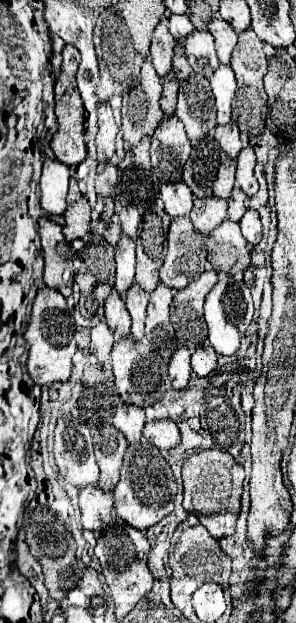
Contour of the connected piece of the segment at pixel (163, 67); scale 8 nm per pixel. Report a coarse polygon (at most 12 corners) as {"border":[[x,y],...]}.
{"border":[[165,23],[151,37],[151,63],[159,77],[171,71],[175,39]]}

